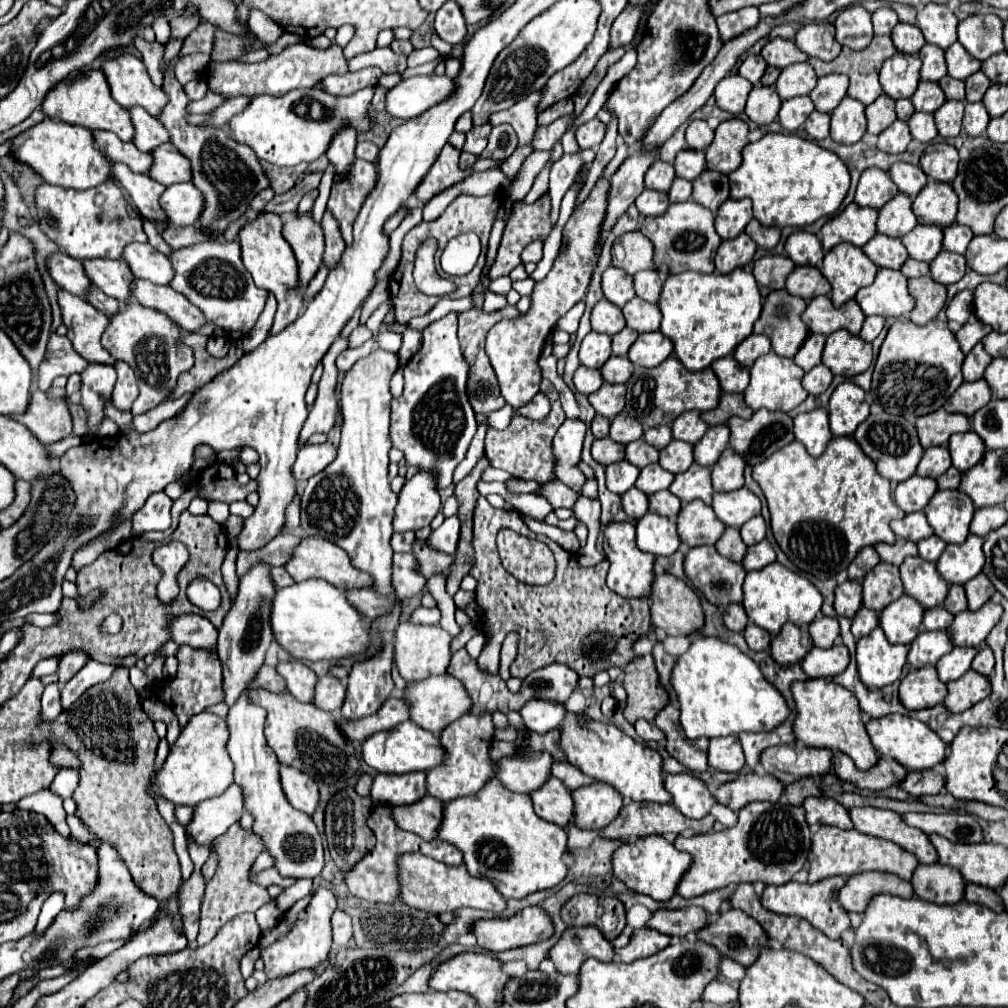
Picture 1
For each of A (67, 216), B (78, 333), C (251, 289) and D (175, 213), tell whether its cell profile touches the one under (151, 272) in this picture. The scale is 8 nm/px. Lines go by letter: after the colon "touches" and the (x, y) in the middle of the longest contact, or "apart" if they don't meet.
A: touches (129, 244)
B: apart
C: touches (173, 269)
D: apart

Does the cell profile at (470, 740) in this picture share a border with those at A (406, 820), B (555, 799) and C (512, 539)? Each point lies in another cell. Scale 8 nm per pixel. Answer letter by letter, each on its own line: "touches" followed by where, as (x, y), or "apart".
A: touches (437, 798)
B: apart
C: apart

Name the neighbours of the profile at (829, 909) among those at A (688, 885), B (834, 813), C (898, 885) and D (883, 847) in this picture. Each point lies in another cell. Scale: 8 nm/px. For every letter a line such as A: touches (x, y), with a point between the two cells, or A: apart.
A: touches (779, 884)
B: apart
C: touches (840, 901)
D: touches (827, 877)

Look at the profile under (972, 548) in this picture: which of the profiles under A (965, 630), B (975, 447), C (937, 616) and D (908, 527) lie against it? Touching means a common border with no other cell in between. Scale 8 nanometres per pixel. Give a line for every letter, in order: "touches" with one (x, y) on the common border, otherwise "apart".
A: apart
B: apart
C: apart
D: apart

